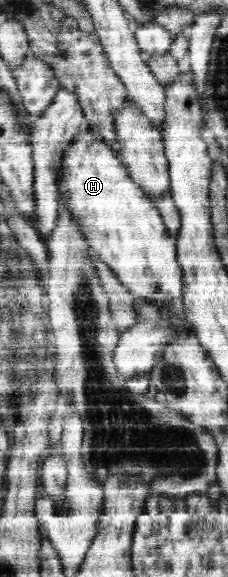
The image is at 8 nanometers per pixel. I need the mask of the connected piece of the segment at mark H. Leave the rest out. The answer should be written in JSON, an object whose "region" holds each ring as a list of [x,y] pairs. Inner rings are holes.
{"region":[[[85,126],[63,154],[58,178],[60,204],[70,212],[78,229],[85,237],[93,255],[100,257],[116,274],[120,286],[125,286],[134,298],[144,298],[159,307],[167,307],[181,312],[185,274],[178,265],[178,245],[169,234],[162,214],[157,210],[153,198],[149,198],[128,173],[119,152],[95,137],[95,133]]]}

